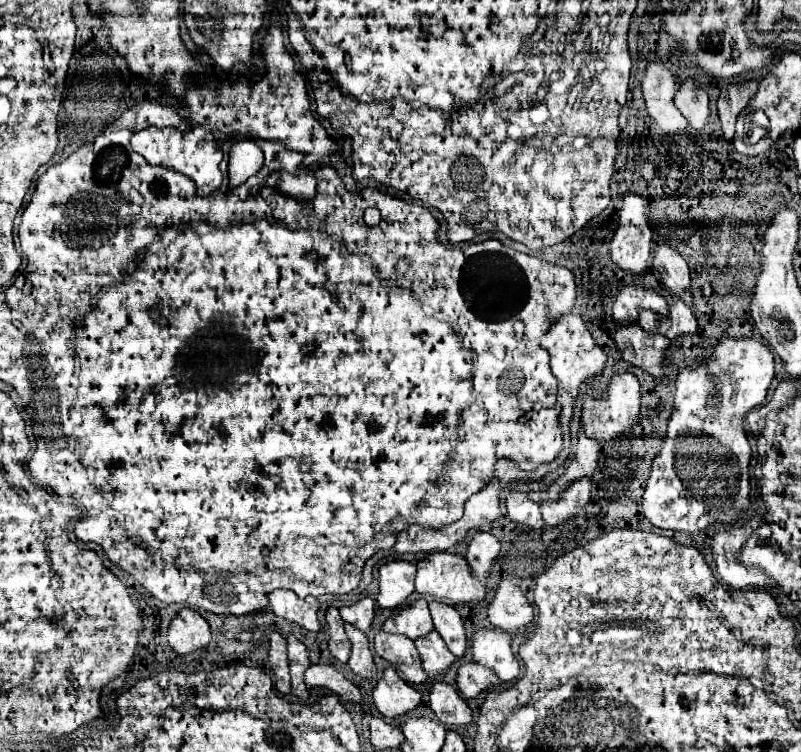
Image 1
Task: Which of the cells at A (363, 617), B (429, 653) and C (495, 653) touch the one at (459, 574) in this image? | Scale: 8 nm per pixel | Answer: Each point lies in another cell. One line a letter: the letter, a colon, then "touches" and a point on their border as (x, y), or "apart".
A: apart
B: apart
C: apart

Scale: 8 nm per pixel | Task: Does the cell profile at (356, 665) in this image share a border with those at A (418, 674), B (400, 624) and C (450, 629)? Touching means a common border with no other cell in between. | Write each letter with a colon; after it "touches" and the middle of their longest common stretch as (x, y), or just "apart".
A: touches (371, 646)
B: apart
C: apart

